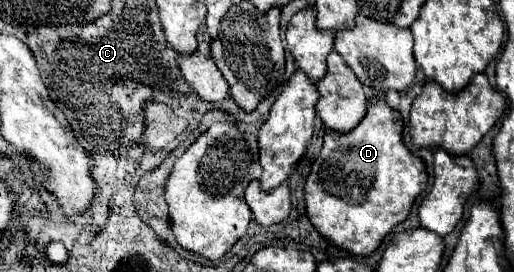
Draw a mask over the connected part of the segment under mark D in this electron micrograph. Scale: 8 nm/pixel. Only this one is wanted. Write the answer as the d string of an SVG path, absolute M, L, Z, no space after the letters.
M373 100L367 108L365 118L349 134L339 134L339 132L325 134L323 150L319 158L313 162L311 172L305 180L307 218L325 240L333 242L335 246L347 250L353 256L373 254L383 242L383 238L393 230L393 226L397 226L409 216L415 198L427 186L425 164L419 156L411 154L405 148L401 140L401 130L403 130L403 120L399 112L391 110L385 104L385 100Z

